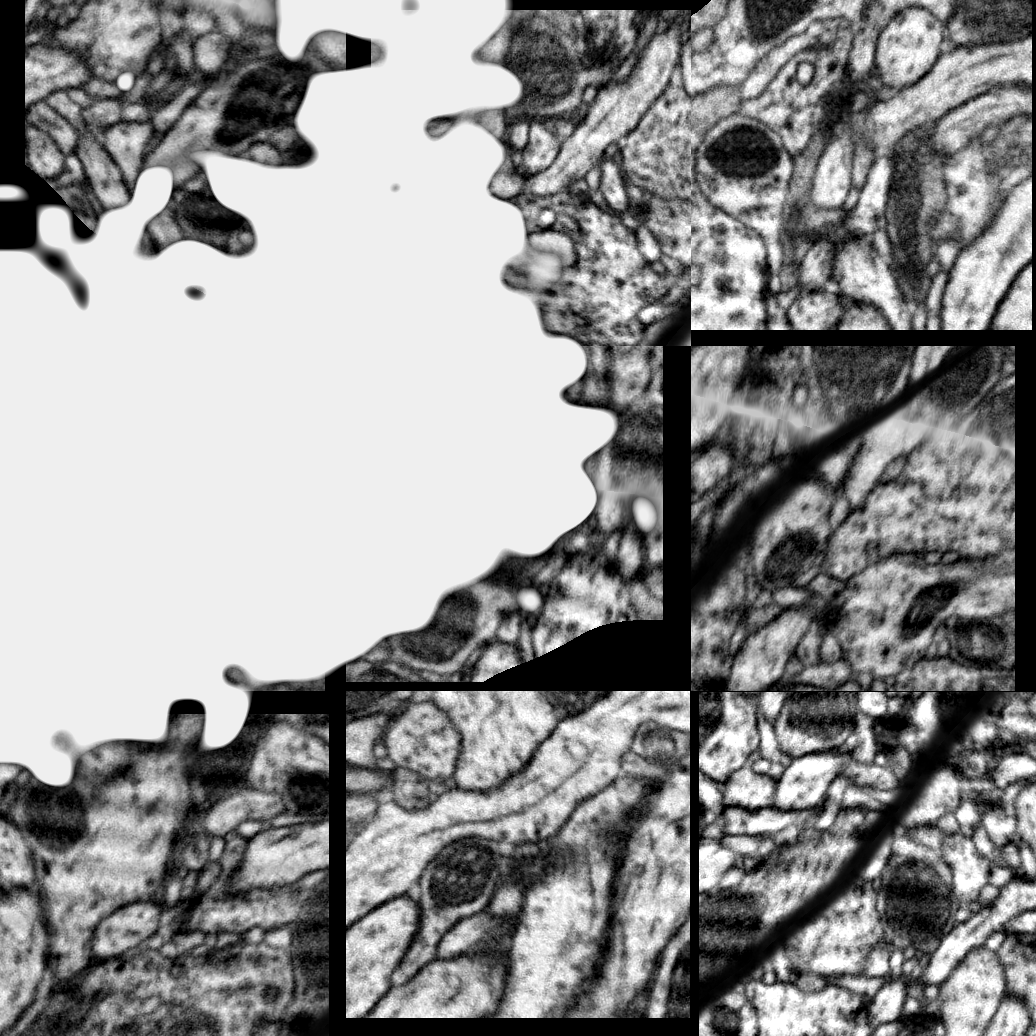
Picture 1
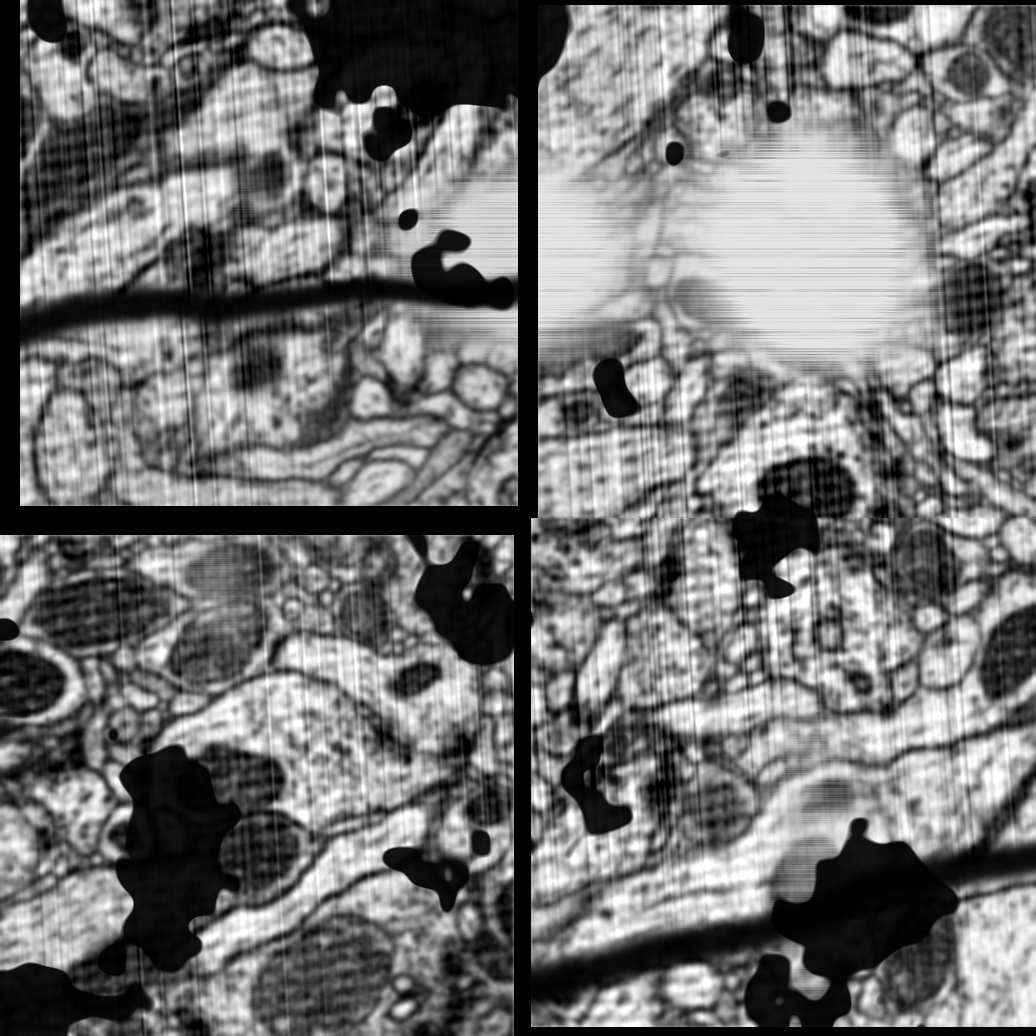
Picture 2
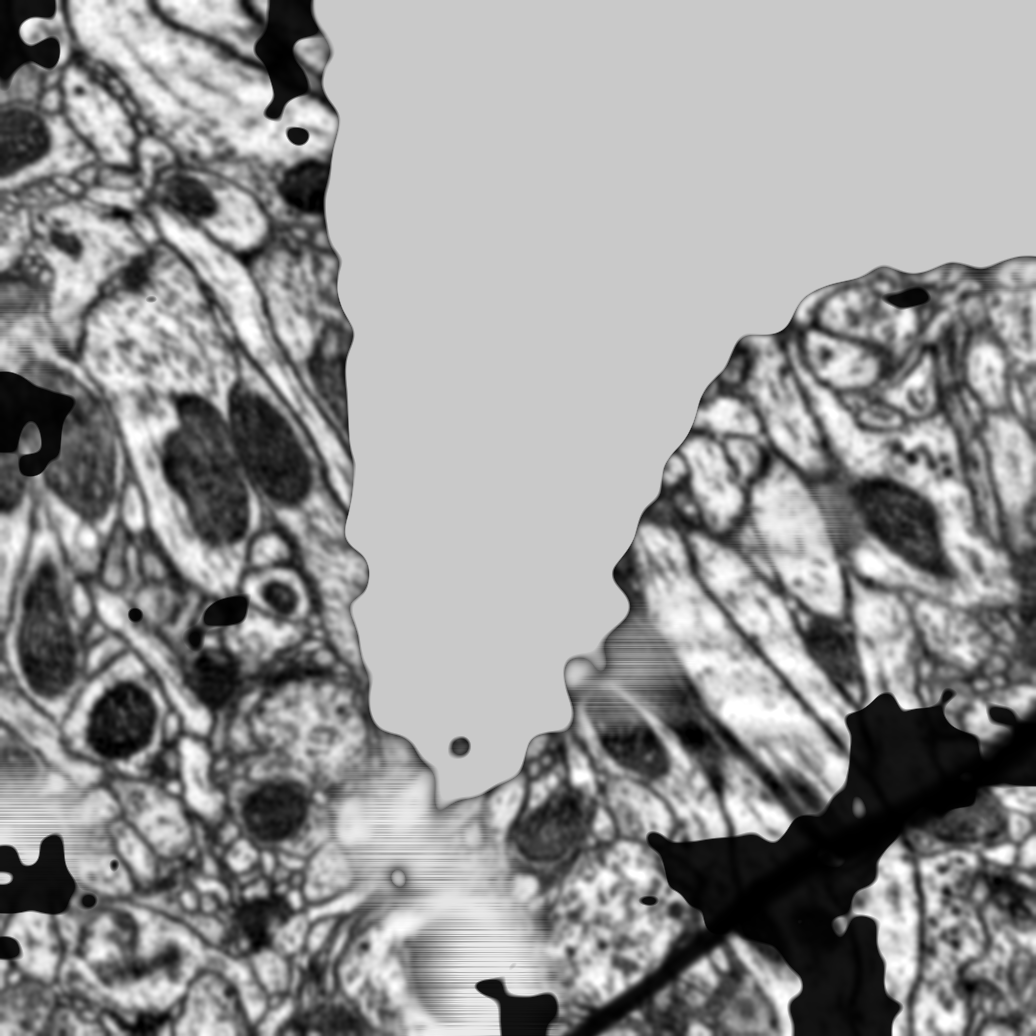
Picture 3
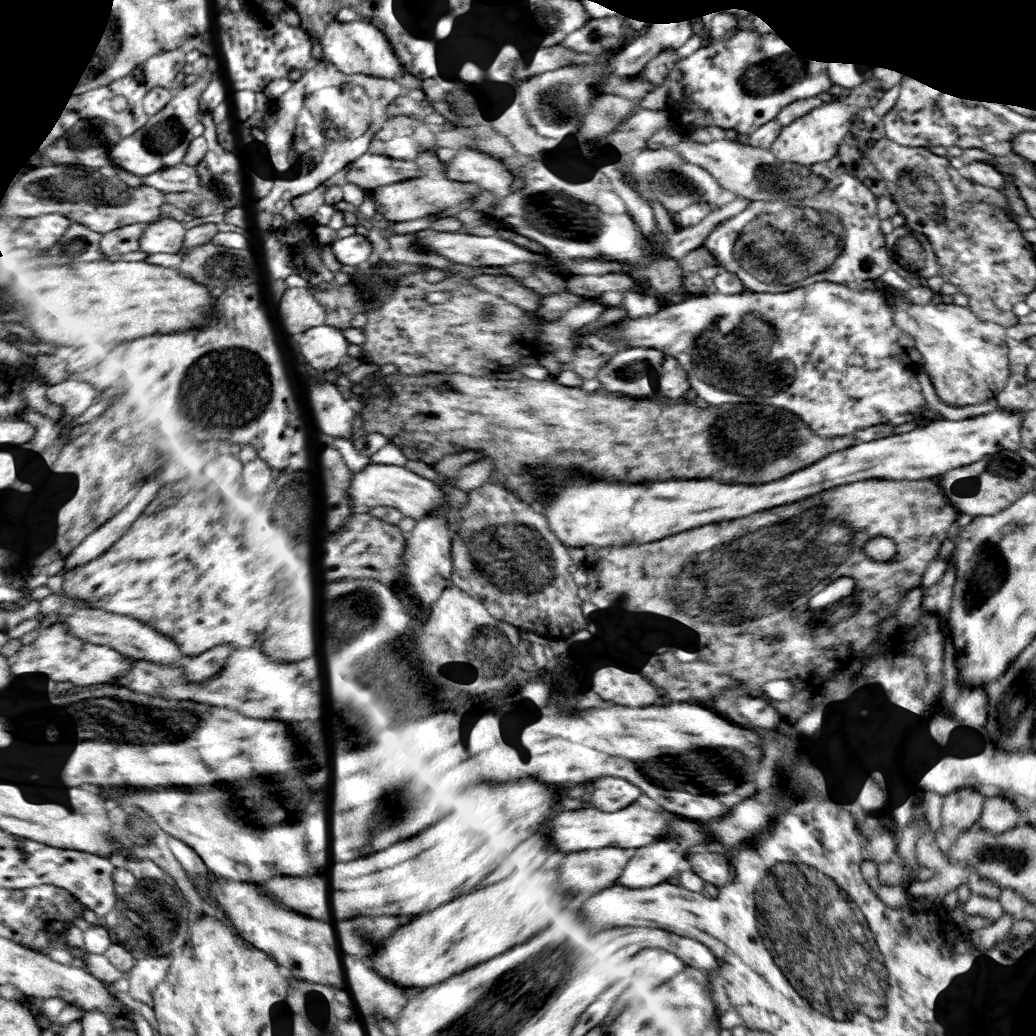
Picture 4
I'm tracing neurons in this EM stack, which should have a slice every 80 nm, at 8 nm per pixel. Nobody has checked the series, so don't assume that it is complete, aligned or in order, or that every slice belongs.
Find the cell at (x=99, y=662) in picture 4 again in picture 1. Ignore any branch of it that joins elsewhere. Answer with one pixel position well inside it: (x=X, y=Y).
(x=540, y=152)

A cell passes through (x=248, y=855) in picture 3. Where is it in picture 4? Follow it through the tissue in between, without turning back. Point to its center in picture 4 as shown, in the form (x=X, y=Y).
(x=352, y=250)

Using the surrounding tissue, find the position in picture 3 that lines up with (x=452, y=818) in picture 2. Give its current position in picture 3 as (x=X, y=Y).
(x=214, y=237)

